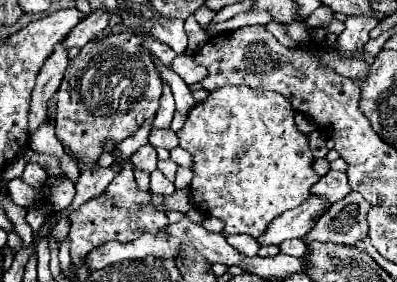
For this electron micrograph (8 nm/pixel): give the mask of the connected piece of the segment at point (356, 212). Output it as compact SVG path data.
M359 192L347 194L339 204L333 204L325 216L319 218L315 228L303 236L305 246L311 242L333 242L333 244L351 244L363 242L369 234L365 214L371 208Z

